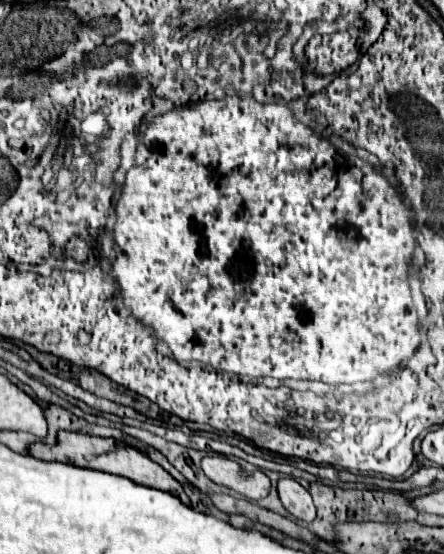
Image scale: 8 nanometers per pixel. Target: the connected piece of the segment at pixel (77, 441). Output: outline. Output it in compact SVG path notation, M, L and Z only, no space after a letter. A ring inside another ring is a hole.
M60 432L58 442L54 446L38 442L38 444L30 446L30 454L34 458L46 460L46 462L62 462L62 464L72 464L72 466L78 466L78 468L90 468L90 470L100 470L100 472L124 476L124 478L128 478L136 484L170 492L176 498L180 498L186 506L190 506L190 498L186 496L182 484L178 480L174 480L160 464L152 462L144 452L140 452L140 450L136 450L136 448L124 444L124 442L112 440L112 438L98 438L98 436L76 434L76 432Z

